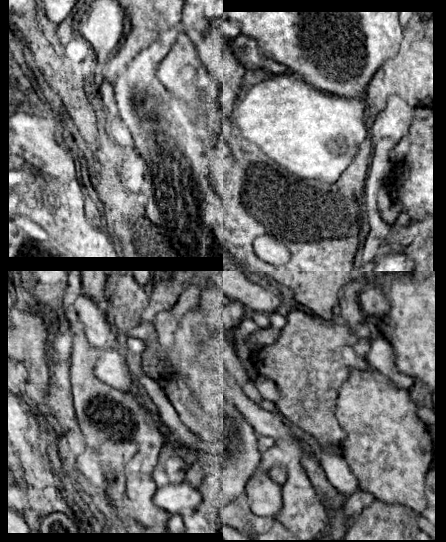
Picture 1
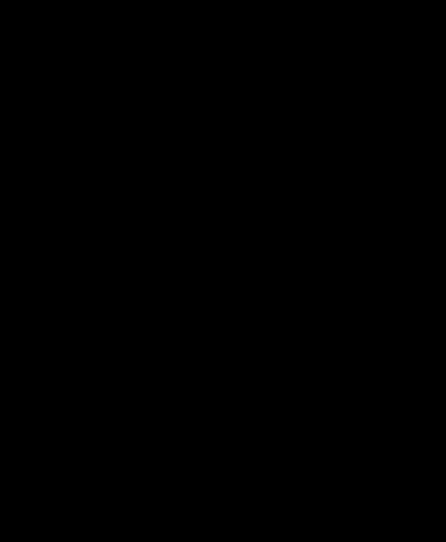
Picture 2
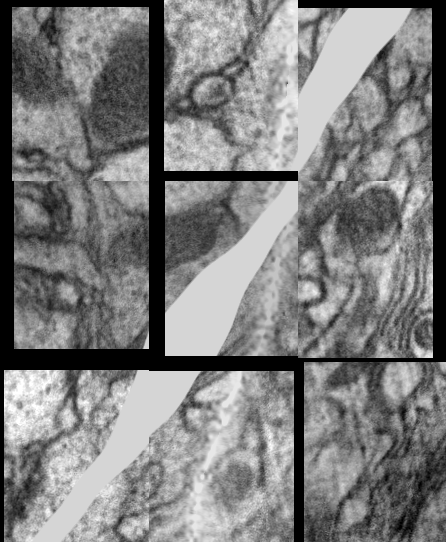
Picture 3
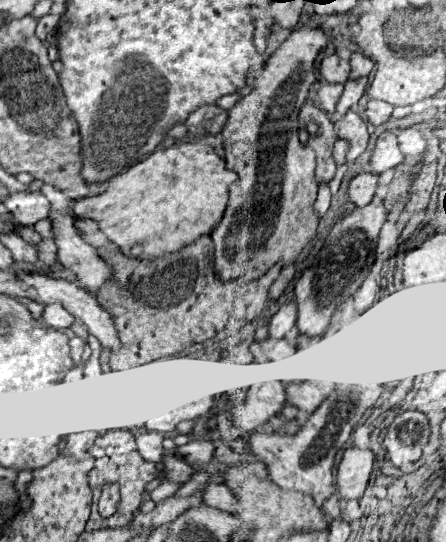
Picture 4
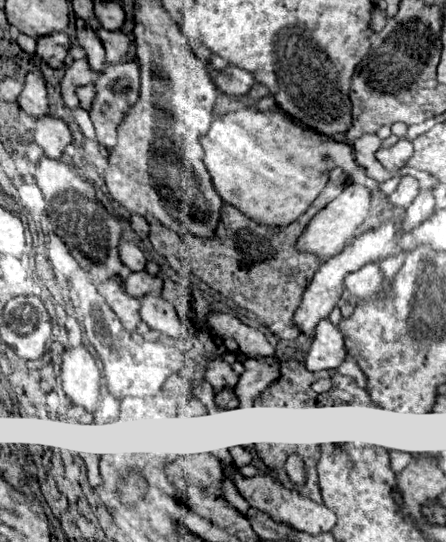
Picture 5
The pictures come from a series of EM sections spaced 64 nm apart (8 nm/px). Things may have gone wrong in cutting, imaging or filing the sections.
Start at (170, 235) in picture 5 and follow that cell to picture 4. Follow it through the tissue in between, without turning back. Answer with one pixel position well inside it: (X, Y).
(156, 321)

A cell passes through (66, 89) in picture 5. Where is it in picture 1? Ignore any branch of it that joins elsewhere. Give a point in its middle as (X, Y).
(128, 300)

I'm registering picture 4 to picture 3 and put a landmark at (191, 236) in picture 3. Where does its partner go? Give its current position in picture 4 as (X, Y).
(180, 273)

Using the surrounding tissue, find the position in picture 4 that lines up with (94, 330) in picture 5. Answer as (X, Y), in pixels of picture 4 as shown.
(341, 433)

